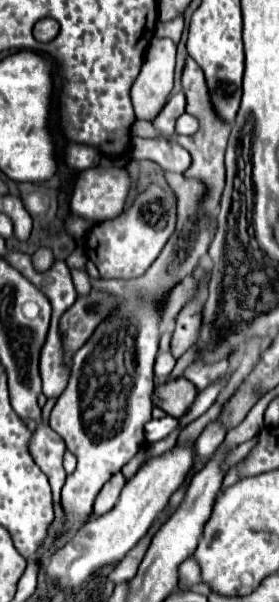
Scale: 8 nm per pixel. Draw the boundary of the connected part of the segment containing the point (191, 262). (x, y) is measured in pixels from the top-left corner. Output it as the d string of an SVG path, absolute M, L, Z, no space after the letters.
M165 172L165 180L179 198L179 224L171 242L163 248L163 254L159 254L143 278L129 282L91 280L91 286L121 298L121 306L107 322L101 322L85 346L73 354L69 386L51 410L49 426L65 440L67 450L77 458L77 470L67 476L61 490L65 522L53 540L71 536L89 522L93 500L103 484L145 446L143 428L151 420L151 396L155 388L153 364L159 346L159 320L151 314L151 298L163 294L163 290L167 290L171 282L179 282L183 274L191 274L211 244L209 224L197 216L203 186L199 186L199 182L187 182L183 176L171 176L169 172Z

